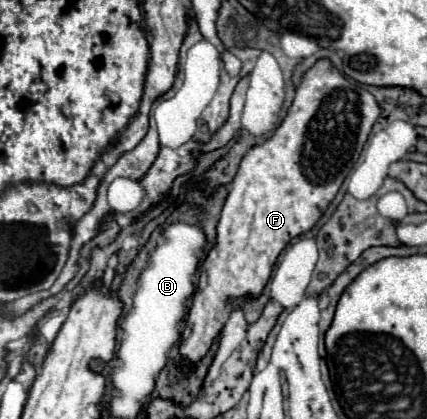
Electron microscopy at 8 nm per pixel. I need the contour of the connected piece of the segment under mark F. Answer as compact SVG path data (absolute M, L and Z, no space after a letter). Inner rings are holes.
M319 60L303 76L301 84L297 86L295 100L275 134L263 144L253 146L245 154L231 182L231 190L217 224L217 242L199 266L197 292L193 294L193 302L185 320L185 330L179 340L179 356L187 372L193 372L193 364L201 362L207 356L213 340L221 334L231 312L237 308L239 298L259 298L271 278L273 266L283 248L293 238L309 232L323 216L331 200L337 196L345 176L349 174L349 168L357 162L379 114L381 108L377 106L375 98L361 84L337 72L329 60Z

